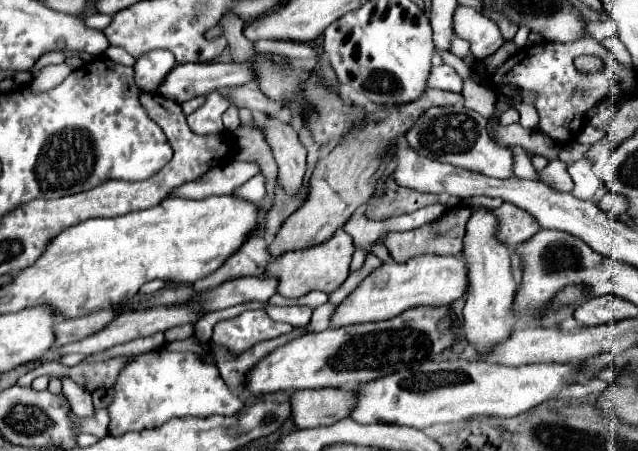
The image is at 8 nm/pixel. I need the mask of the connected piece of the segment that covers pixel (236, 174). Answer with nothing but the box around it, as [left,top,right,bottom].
[169,161,259,199]

